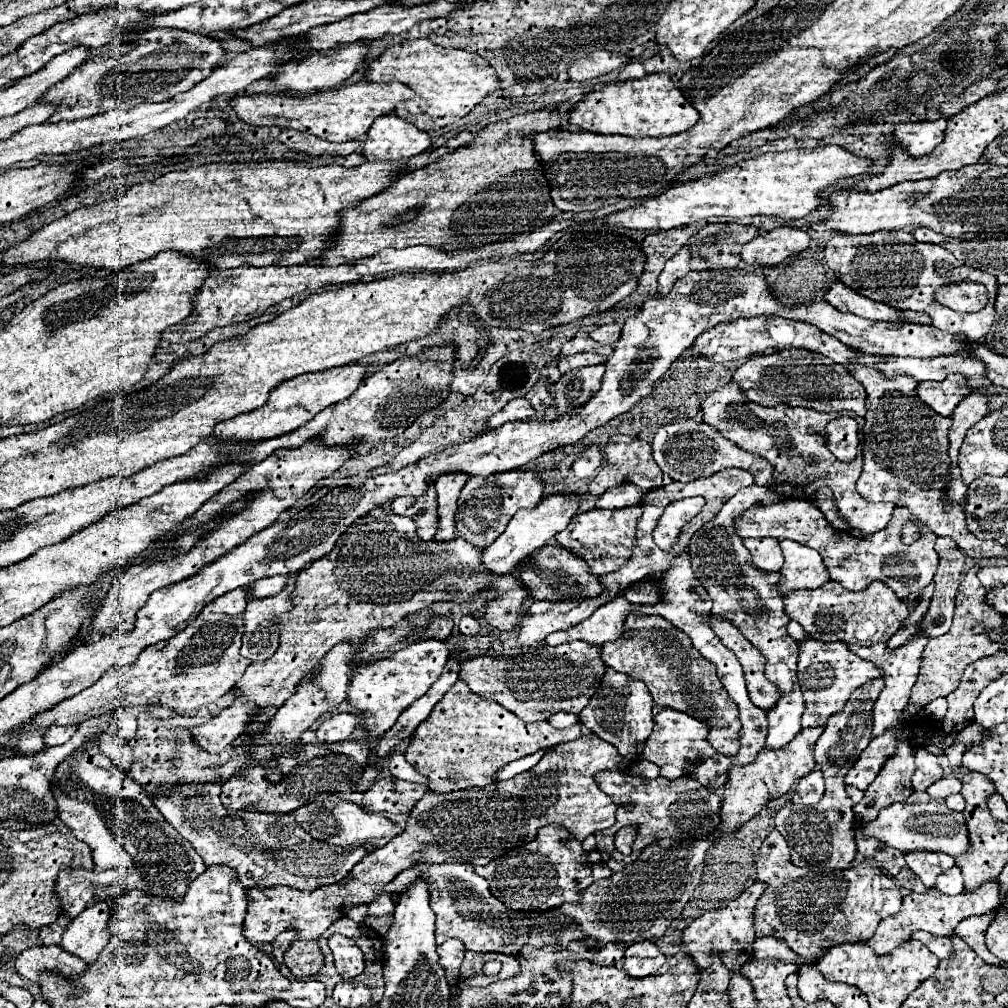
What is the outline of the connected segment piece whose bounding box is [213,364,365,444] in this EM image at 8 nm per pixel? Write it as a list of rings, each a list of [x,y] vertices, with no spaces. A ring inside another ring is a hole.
[[[347,364],[347,366],[323,370],[323,372],[301,374],[299,378],[289,378],[287,382],[281,382],[271,392],[269,402],[265,406],[261,406],[259,410],[247,412],[247,414],[239,414],[237,418],[223,422],[221,426],[215,428],[213,438],[221,440],[221,442],[227,440],[227,442],[249,444],[249,442],[259,442],[259,440],[269,440],[269,438],[277,438],[277,436],[289,434],[295,428],[299,428],[305,422],[309,422],[315,414],[319,414],[327,406],[349,398],[357,390],[359,382],[363,380],[363,374],[365,374],[365,366]]]

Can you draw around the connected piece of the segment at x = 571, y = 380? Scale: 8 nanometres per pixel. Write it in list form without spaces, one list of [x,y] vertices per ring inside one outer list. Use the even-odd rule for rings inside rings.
[[[603,364],[565,372],[555,384],[557,414],[565,414],[567,410],[573,410],[575,406],[587,402],[587,398],[591,398],[599,390],[603,374],[605,374]]]

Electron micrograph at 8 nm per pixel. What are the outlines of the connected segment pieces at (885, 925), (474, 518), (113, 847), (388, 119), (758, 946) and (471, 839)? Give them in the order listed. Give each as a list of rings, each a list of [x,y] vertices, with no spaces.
[[[997,878],[983,882],[983,886],[979,890],[973,890],[973,892],[963,890],[957,896],[947,896],[947,894],[941,894],[939,890],[927,890],[925,894],[911,892],[903,898],[903,908],[895,916],[889,916],[883,922],[879,922],[879,926],[873,934],[873,938],[867,942],[867,946],[871,946],[877,954],[887,954],[893,948],[901,946],[903,942],[907,942],[915,930],[925,930],[935,936],[951,936],[953,928],[961,920],[975,916],[975,914],[987,914],[991,910],[999,908],[999,902],[1001,902],[1001,890],[999,890]]]
[[[509,470],[507,474],[491,474],[491,478],[469,478],[459,496],[459,508],[455,512],[457,534],[475,546],[489,546],[503,530],[507,522],[521,508],[535,508],[543,498],[543,480],[531,470]]]
[[[115,710],[113,712],[113,720],[109,722],[109,726],[95,734],[95,738],[91,738],[91,742],[85,742],[83,746],[79,746],[79,750],[71,752],[55,770],[53,780],[51,780],[51,794],[57,802],[57,812],[59,818],[75,832],[75,836],[89,844],[93,850],[93,870],[121,870],[117,882],[113,882],[111,886],[103,886],[103,890],[99,890],[99,894],[95,894],[97,902],[107,902],[109,896],[113,900],[123,898],[129,890],[141,890],[147,896],[155,896],[155,898],[167,898],[173,902],[181,902],[183,894],[187,892],[187,886],[191,880],[199,878],[199,874],[203,874],[205,862],[203,858],[197,854],[197,850],[189,844],[189,840],[185,840],[165,818],[163,814],[153,806],[151,796],[137,784],[133,782],[129,776],[125,776],[123,772],[119,772],[113,762],[99,750],[99,736],[101,734],[117,734],[119,738],[133,738],[135,736],[135,728],[137,728],[137,718],[127,712],[127,710]]]
[[[387,114],[377,118],[369,128],[363,156],[371,162],[411,158],[429,150],[431,144],[427,132],[395,114]]]
[[[757,938],[755,946],[753,946],[753,956],[757,960],[763,958],[783,958],[783,960],[795,960],[799,966],[805,964],[795,952],[791,952],[791,948],[779,940],[779,938]]]
[[[587,734],[573,742],[555,746],[537,766],[511,780],[495,782],[487,788],[455,790],[449,794],[429,790],[409,814],[405,832],[395,836],[387,846],[367,854],[367,858],[363,858],[363,862],[359,862],[343,882],[321,886],[313,892],[289,886],[247,888],[247,898],[251,898],[251,902],[243,920],[243,934],[251,942],[269,944],[279,936],[279,932],[287,928],[297,930],[297,936],[285,954],[285,964],[297,978],[313,976],[325,964],[319,948],[319,936],[353,906],[371,904],[375,894],[379,894],[387,882],[405,868],[411,868],[419,858],[423,858],[423,862],[437,864],[463,862],[487,866],[509,850],[535,840],[537,830],[549,824],[563,826],[579,842],[597,830],[611,828],[615,824],[617,806],[595,786],[593,778],[601,770],[619,770],[625,774],[629,768],[617,754],[615,746],[599,740],[595,734]]]

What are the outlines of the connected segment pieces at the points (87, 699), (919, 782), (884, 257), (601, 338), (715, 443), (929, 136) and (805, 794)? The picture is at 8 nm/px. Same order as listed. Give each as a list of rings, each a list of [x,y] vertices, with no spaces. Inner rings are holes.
[[[247,588],[223,594],[215,602],[209,602],[191,626],[181,630],[169,640],[147,646],[131,666],[113,668],[93,686],[85,688],[73,698],[59,702],[55,708],[37,714],[25,724],[21,734],[13,734],[5,746],[17,754],[35,754],[45,750],[43,730],[51,724],[79,725],[84,721],[121,706],[145,706],[161,704],[171,710],[193,710],[211,702],[217,702],[223,694],[231,692],[235,682],[243,676],[249,660],[239,654],[243,636],[243,610],[247,606]]]
[[[917,748],[915,752],[915,772],[913,772],[913,788],[915,790],[927,790],[933,782],[937,782],[945,770],[939,766],[939,760],[935,754],[927,752],[925,748]]]
[[[879,230],[879,232],[863,234],[863,236],[835,234],[825,246],[825,262],[843,284],[863,294],[865,298],[889,304],[897,310],[927,312],[933,318],[935,328],[947,330],[951,334],[963,334],[971,342],[981,340],[993,324],[995,294],[999,286],[995,278],[983,270],[965,266],[961,260],[951,256],[943,246],[917,242],[905,230]],[[963,280],[985,284],[989,290],[989,304],[977,314],[955,312],[933,300],[933,292],[937,288],[941,288],[943,284],[963,282]]]
[[[614,321],[611,322],[611,324],[605,324],[599,326],[599,328],[595,328],[589,336],[591,336],[595,342],[601,342],[601,344],[609,344],[609,346],[613,346],[613,344],[619,340],[619,336],[621,336],[622,327],[622,322]]]
[[[693,418],[675,420],[659,426],[655,438],[651,442],[653,458],[663,474],[671,476],[675,482],[693,482],[699,478],[707,478],[719,470],[727,468],[743,468],[755,476],[757,486],[769,486],[773,478],[773,466],[759,454],[749,454],[737,448],[733,442],[723,438],[713,426],[705,422],[695,422]]]
[[[939,118],[935,122],[909,122],[909,124],[895,124],[895,136],[903,144],[903,148],[911,156],[931,154],[931,150],[943,142],[947,120]]]
[[[813,770],[811,774],[807,774],[799,780],[797,790],[793,794],[793,804],[805,804],[805,806],[817,804],[819,798],[823,796],[823,792],[825,792],[823,774],[821,774],[821,770]]]

